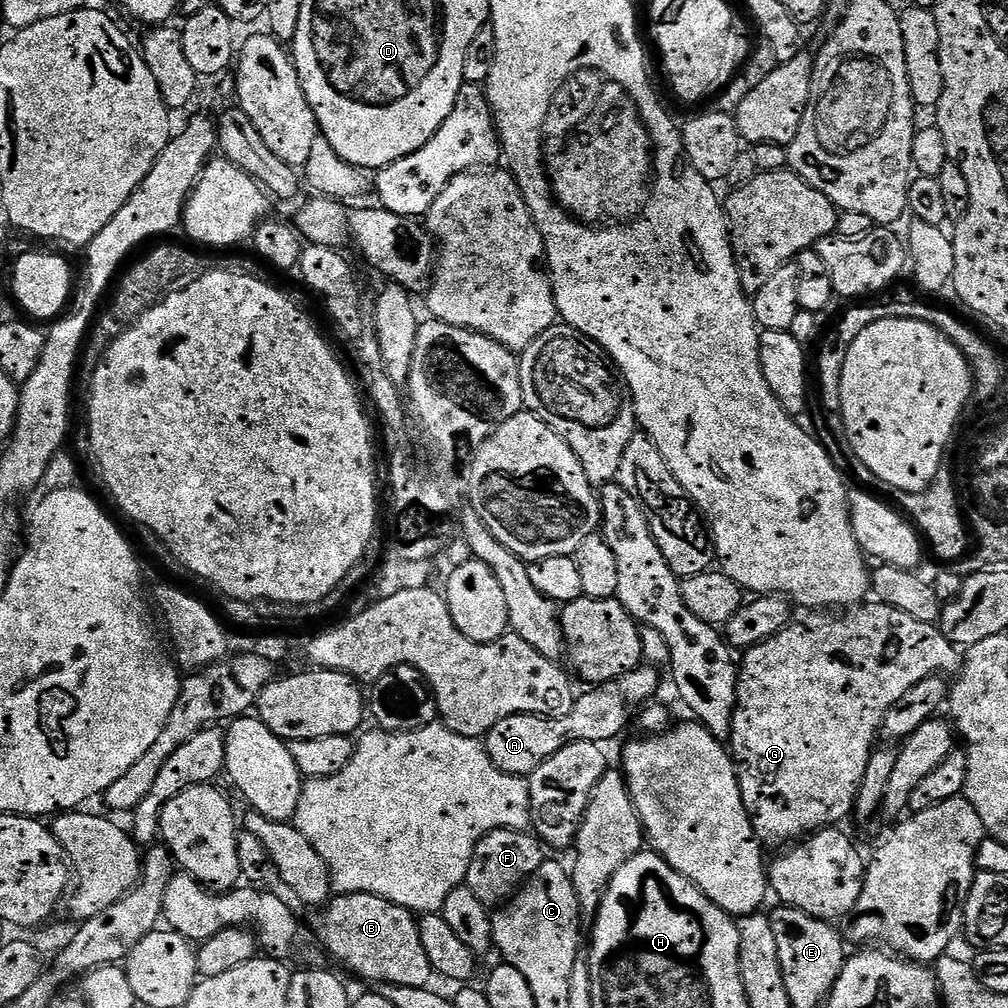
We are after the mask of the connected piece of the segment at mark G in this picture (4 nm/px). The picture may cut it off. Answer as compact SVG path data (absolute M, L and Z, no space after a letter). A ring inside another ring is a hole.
M872 603L853 606L839 614L820 614L817 615L820 616L817 620L812 620L809 624L793 623L783 628L778 635L771 636L761 644L747 649L743 653L744 661L742 659L739 661L736 678L736 710L732 715L730 752L737 763L736 777L740 779L742 802L746 806L757 836L769 849L770 847L783 849L793 842L803 841L813 832L839 825L841 823L839 820L844 820L847 816L851 817L856 807L856 795L862 786L862 778L866 774L866 766L877 747L876 736L878 740L878 733L883 729L886 714L894 706L894 702L898 702L898 698L902 698L910 689L918 686L918 682L937 674L949 674L948 672L952 671L955 673L961 667L961 653L957 646L940 632L937 625L918 622L918 618L910 618L910 614L889 604Z

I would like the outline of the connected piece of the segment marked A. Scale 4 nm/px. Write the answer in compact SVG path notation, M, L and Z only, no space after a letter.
M641 666L622 674L616 680L589 687L584 690L588 692L581 691L577 695L570 714L565 716L514 714L510 718L502 718L502 722L491 728L482 740L484 749L490 754L490 762L494 762L494 766L506 774L528 778L534 770L538 770L538 766L542 766L542 762L558 754L558 750L567 744L594 742L603 745L604 740L622 735L628 723L631 720L633 723L634 713L655 697L652 695L660 688L660 672L661 669L656 666Z

